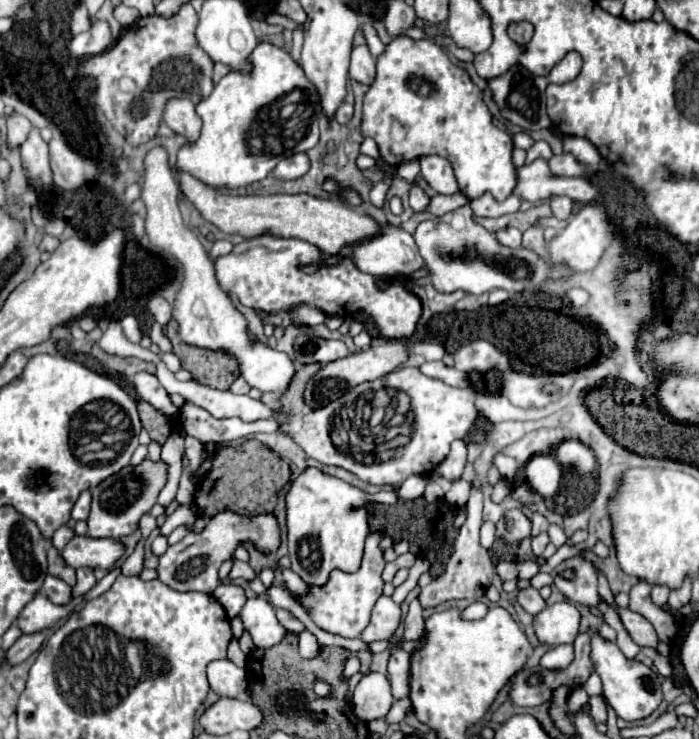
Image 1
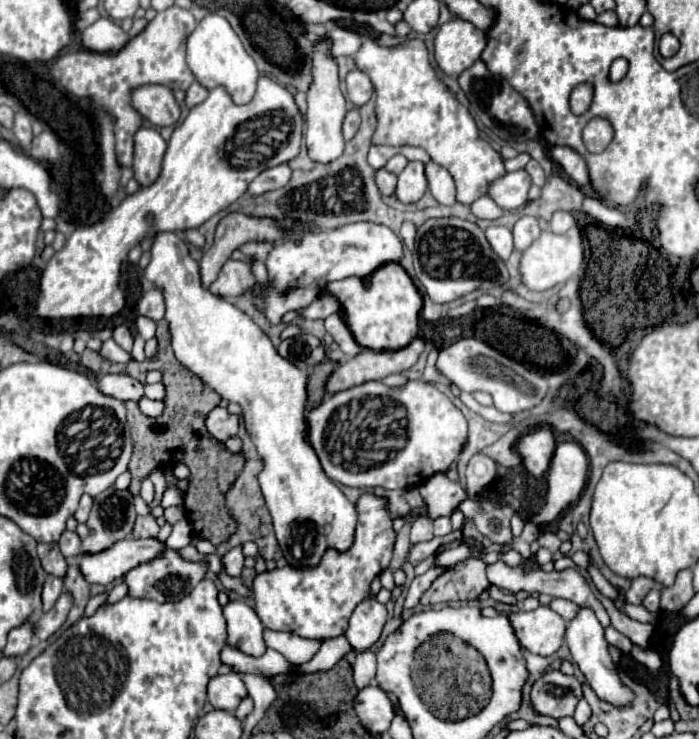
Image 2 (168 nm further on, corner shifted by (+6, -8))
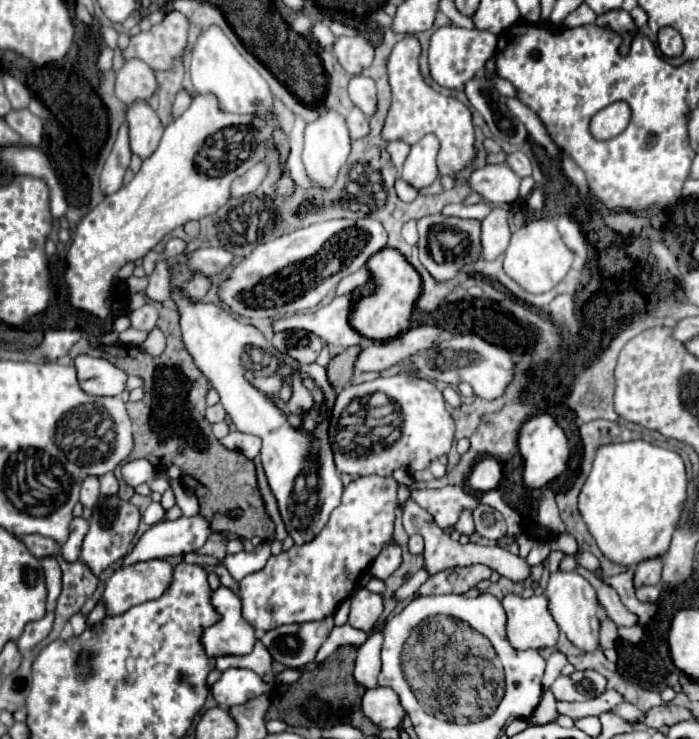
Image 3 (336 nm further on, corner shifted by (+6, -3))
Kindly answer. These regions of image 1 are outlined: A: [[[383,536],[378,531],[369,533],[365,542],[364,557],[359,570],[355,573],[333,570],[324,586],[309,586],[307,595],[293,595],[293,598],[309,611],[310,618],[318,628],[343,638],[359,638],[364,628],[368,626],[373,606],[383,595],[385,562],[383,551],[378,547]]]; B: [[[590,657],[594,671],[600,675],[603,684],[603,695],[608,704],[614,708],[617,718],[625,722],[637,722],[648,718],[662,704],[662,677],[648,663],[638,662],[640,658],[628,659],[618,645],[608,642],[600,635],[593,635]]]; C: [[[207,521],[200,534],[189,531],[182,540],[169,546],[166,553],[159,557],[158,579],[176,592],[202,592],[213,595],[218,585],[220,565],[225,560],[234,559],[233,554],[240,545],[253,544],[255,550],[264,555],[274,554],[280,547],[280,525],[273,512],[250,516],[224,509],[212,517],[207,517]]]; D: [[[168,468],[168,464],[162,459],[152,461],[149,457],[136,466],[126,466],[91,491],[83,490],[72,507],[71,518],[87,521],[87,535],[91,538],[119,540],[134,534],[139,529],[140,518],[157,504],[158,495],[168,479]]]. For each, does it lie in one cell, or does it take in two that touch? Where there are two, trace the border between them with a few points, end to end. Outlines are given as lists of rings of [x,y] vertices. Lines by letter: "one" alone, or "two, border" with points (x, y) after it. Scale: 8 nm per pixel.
A: one
B: one
C: one
D: two, border (91, 491), (90, 506), (87, 520)

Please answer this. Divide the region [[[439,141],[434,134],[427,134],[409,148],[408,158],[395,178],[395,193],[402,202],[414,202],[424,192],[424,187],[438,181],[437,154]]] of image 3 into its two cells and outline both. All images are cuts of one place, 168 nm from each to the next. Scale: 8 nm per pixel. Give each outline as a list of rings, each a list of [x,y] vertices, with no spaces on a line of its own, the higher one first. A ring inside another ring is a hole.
[[[427,134],[416,145],[409,148],[408,158],[401,167],[399,178],[407,185],[422,193],[424,187],[432,185],[432,181],[438,181],[439,169],[437,169],[437,154],[439,141],[434,134]]]
[[[395,178],[394,187],[396,196],[402,200],[402,202],[414,202],[414,200],[421,195],[421,193],[413,189],[412,186],[407,185],[402,178]]]

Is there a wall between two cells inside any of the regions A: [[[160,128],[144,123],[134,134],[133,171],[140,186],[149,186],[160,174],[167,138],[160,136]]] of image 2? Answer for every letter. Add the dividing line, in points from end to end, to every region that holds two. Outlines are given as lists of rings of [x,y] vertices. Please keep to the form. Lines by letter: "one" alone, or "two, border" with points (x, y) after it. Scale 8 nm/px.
A: one

